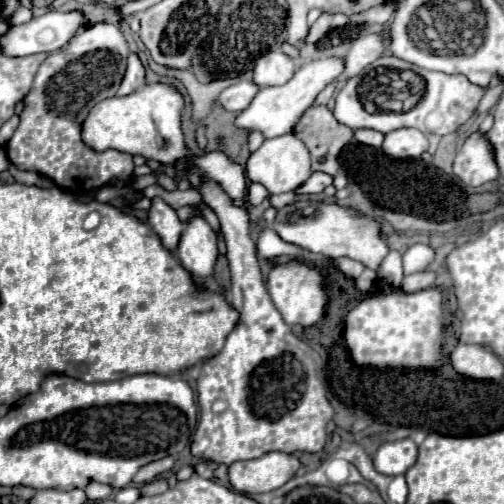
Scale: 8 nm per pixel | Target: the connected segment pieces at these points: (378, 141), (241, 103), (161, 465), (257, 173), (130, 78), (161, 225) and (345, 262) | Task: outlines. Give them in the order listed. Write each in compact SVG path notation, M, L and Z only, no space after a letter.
M358 129L356 131L356 139L364 145L370 145L370 147L382 147L382 141L384 141L384 135L374 131L374 129Z
M240 81L236 85L226 87L218 95L218 105L226 111L238 113L250 105L250 101L254 99L256 93L258 93L258 85L254 81Z
M166 457L166 459L160 459L160 461L152 461L152 463L144 465L144 467L136 473L134 483L136 483L136 485L150 483L150 481L154 481L156 477L168 473L172 467L174 467L174 459L172 459L172 457Z
M292 133L288 135L280 135L280 137L272 137L266 139L258 151L254 151L246 163L246 173L248 179L254 183L262 183L270 195L278 195L278 193L288 193L288 191L296 191L310 175L310 155L304 147L304 143L300 139L296 139Z
M130 53L128 55L128 67L126 67L122 85L118 89L118 95L128 95L142 85L144 85L144 65L136 53Z
M156 197L156 199L152 199L148 223L154 229L154 233L160 237L162 245L168 251L176 251L178 235L182 235L182 223L180 223L176 211L170 205L166 205L162 199Z
M348 257L338 259L338 261L336 261L336 267L338 267L346 277L350 277L350 279L356 279L356 277L364 271L364 265L362 265L362 263L358 263L358 261L354 261L354 259L348 259Z

